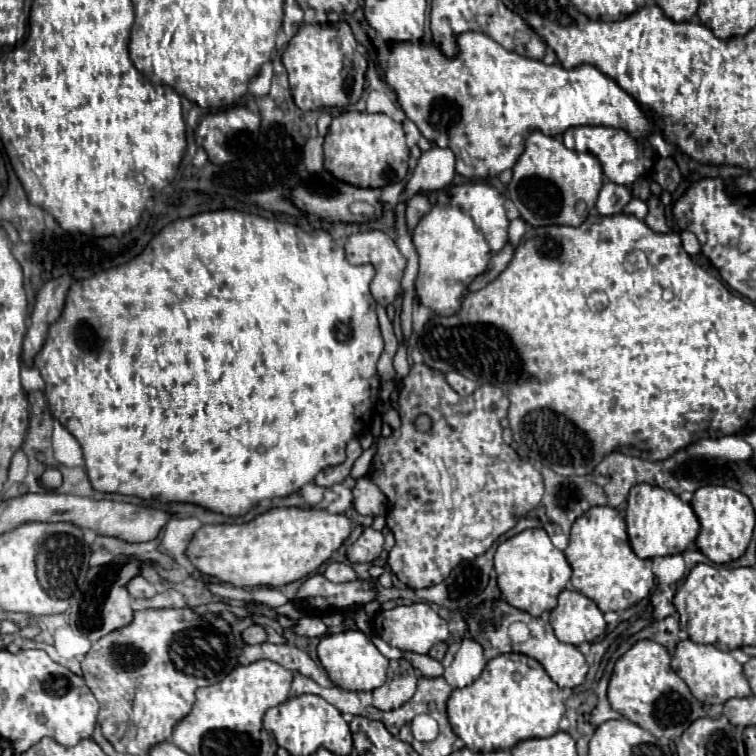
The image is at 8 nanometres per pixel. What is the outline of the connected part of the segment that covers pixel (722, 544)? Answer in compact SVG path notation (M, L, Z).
M703 486L695 490L691 508L701 524L695 538L695 546L699 548L699 552L703 552L715 564L725 564L743 556L755 526L755 510L745 494L727 486Z

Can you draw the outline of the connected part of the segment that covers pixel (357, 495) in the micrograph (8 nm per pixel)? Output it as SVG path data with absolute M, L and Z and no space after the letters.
M363 476L353 488L353 506L361 516L383 516L387 512L387 498L367 476Z

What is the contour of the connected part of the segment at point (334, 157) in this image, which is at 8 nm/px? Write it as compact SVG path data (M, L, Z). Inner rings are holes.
M343 112L333 118L323 150L325 170L355 188L383 188L405 180L409 172L409 148L405 144L403 126L385 114Z

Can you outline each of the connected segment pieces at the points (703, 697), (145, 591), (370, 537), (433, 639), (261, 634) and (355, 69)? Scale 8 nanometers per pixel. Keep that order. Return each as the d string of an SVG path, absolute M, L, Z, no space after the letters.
M681 640L675 648L671 668L685 680L691 694L701 704L725 704L731 698L745 698L751 694L749 682L743 676L743 666L729 654L711 644L695 644L691 640Z
M135 576L133 580L129 580L127 590L135 598L151 598L157 594L157 588L151 582L147 582L143 576Z
M365 528L363 534L357 538L357 542L353 542L347 548L347 558L349 562L373 562L375 558L379 558L379 554L383 552L383 534L373 530L373 528Z
M411 604L411 606L397 606L393 610L381 610L375 618L377 634L389 644L399 650L411 650L417 654L427 654L429 648L437 642L445 642L449 638L447 622L431 610L429 604Z
M253 624L253 626L249 626L249 628L243 632L243 640L245 640L247 644L261 644L261 642L267 640L267 632L265 632L263 626Z
M347 22L335 24L301 24L283 52L283 66L289 74L295 104L307 110L355 104L363 94L367 60L357 52L357 40Z

